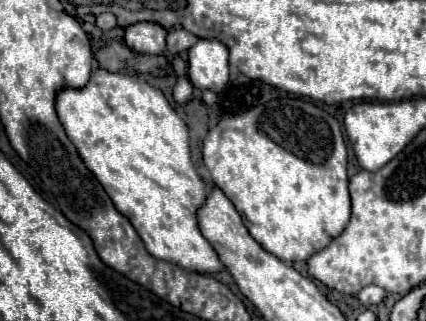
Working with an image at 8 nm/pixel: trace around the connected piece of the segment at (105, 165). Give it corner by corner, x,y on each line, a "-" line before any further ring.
98,68
88,86
82,90
64,88
56,98
56,112
68,138
78,148
84,164
94,172
100,180
108,196
120,214
124,214
138,236
142,238
146,250
160,260
178,264
182,270
198,272
198,274
216,274
224,266
210,246
210,242
200,234
196,212
202,208
208,196
208,184
200,178
194,168
190,154
190,136
186,122
172,110
164,94
150,86
148,82
130,76
130,74
112,74
108,70

